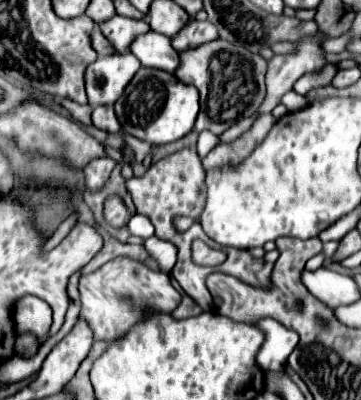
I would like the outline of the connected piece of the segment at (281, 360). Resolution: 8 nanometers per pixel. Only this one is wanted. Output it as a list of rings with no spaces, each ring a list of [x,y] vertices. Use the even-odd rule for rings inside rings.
[[[260,319],[258,329],[266,335],[266,341],[258,353],[258,365],[264,371],[282,371],[288,355],[298,345],[298,335],[274,319]]]

